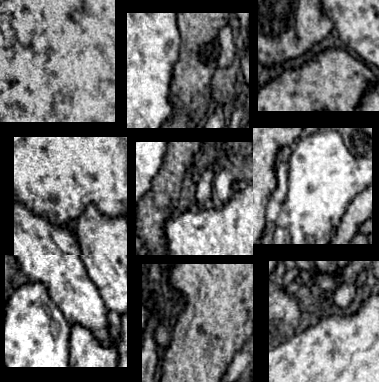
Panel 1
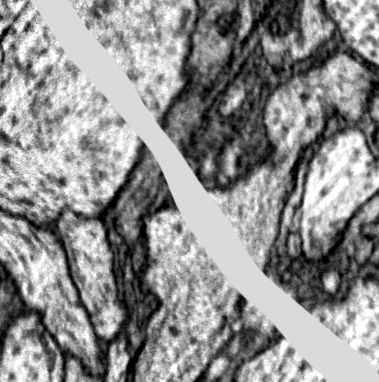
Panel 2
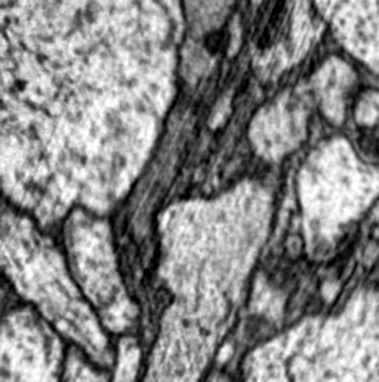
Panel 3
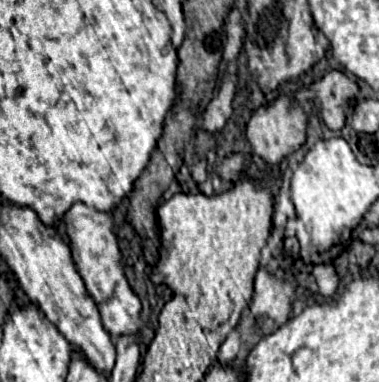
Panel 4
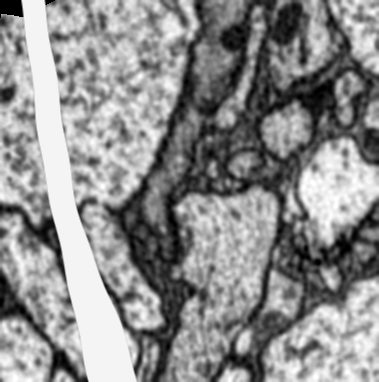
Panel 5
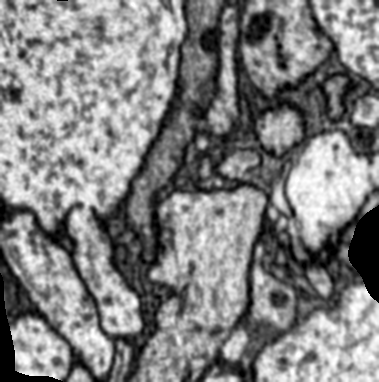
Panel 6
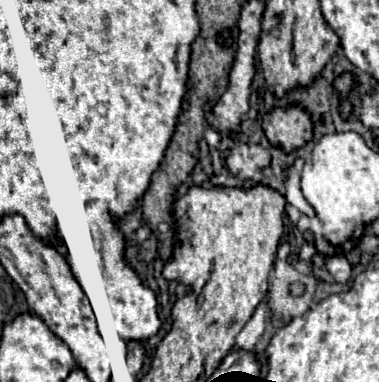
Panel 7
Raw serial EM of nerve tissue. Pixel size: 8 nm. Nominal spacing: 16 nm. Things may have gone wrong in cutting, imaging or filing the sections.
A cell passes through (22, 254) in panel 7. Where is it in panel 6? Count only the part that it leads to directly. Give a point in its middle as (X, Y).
(46, 270)

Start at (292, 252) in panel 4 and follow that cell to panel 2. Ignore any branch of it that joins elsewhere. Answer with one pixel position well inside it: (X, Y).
(294, 244)

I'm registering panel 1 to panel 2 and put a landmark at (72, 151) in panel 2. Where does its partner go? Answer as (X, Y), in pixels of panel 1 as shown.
(108, 143)

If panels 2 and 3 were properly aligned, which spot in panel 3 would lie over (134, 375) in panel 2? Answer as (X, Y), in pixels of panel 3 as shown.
(148, 369)

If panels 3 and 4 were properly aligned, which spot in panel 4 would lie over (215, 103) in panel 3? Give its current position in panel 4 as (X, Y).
(212, 103)

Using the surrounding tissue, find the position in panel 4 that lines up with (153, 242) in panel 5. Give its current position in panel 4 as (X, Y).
(138, 245)

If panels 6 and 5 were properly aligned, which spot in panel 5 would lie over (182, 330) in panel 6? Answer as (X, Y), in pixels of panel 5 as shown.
(203, 327)

